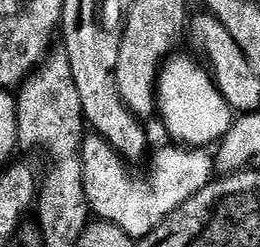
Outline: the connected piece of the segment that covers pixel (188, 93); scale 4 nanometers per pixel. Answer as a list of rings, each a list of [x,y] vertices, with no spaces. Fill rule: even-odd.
[[[171,55],[158,74],[157,115],[162,115],[163,126],[178,139],[175,141],[179,145],[217,145],[230,128],[232,110],[214,85],[214,77],[209,71],[193,55],[178,55]]]

